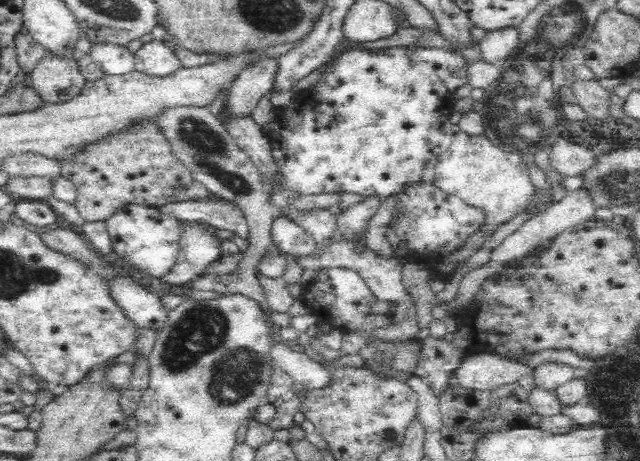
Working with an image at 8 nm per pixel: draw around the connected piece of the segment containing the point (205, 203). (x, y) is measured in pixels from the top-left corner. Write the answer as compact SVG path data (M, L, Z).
M208 192L198 200L187 200L159 205L159 209L186 223L206 223L212 228L230 230L244 239L249 237L249 226L243 210L231 200Z

